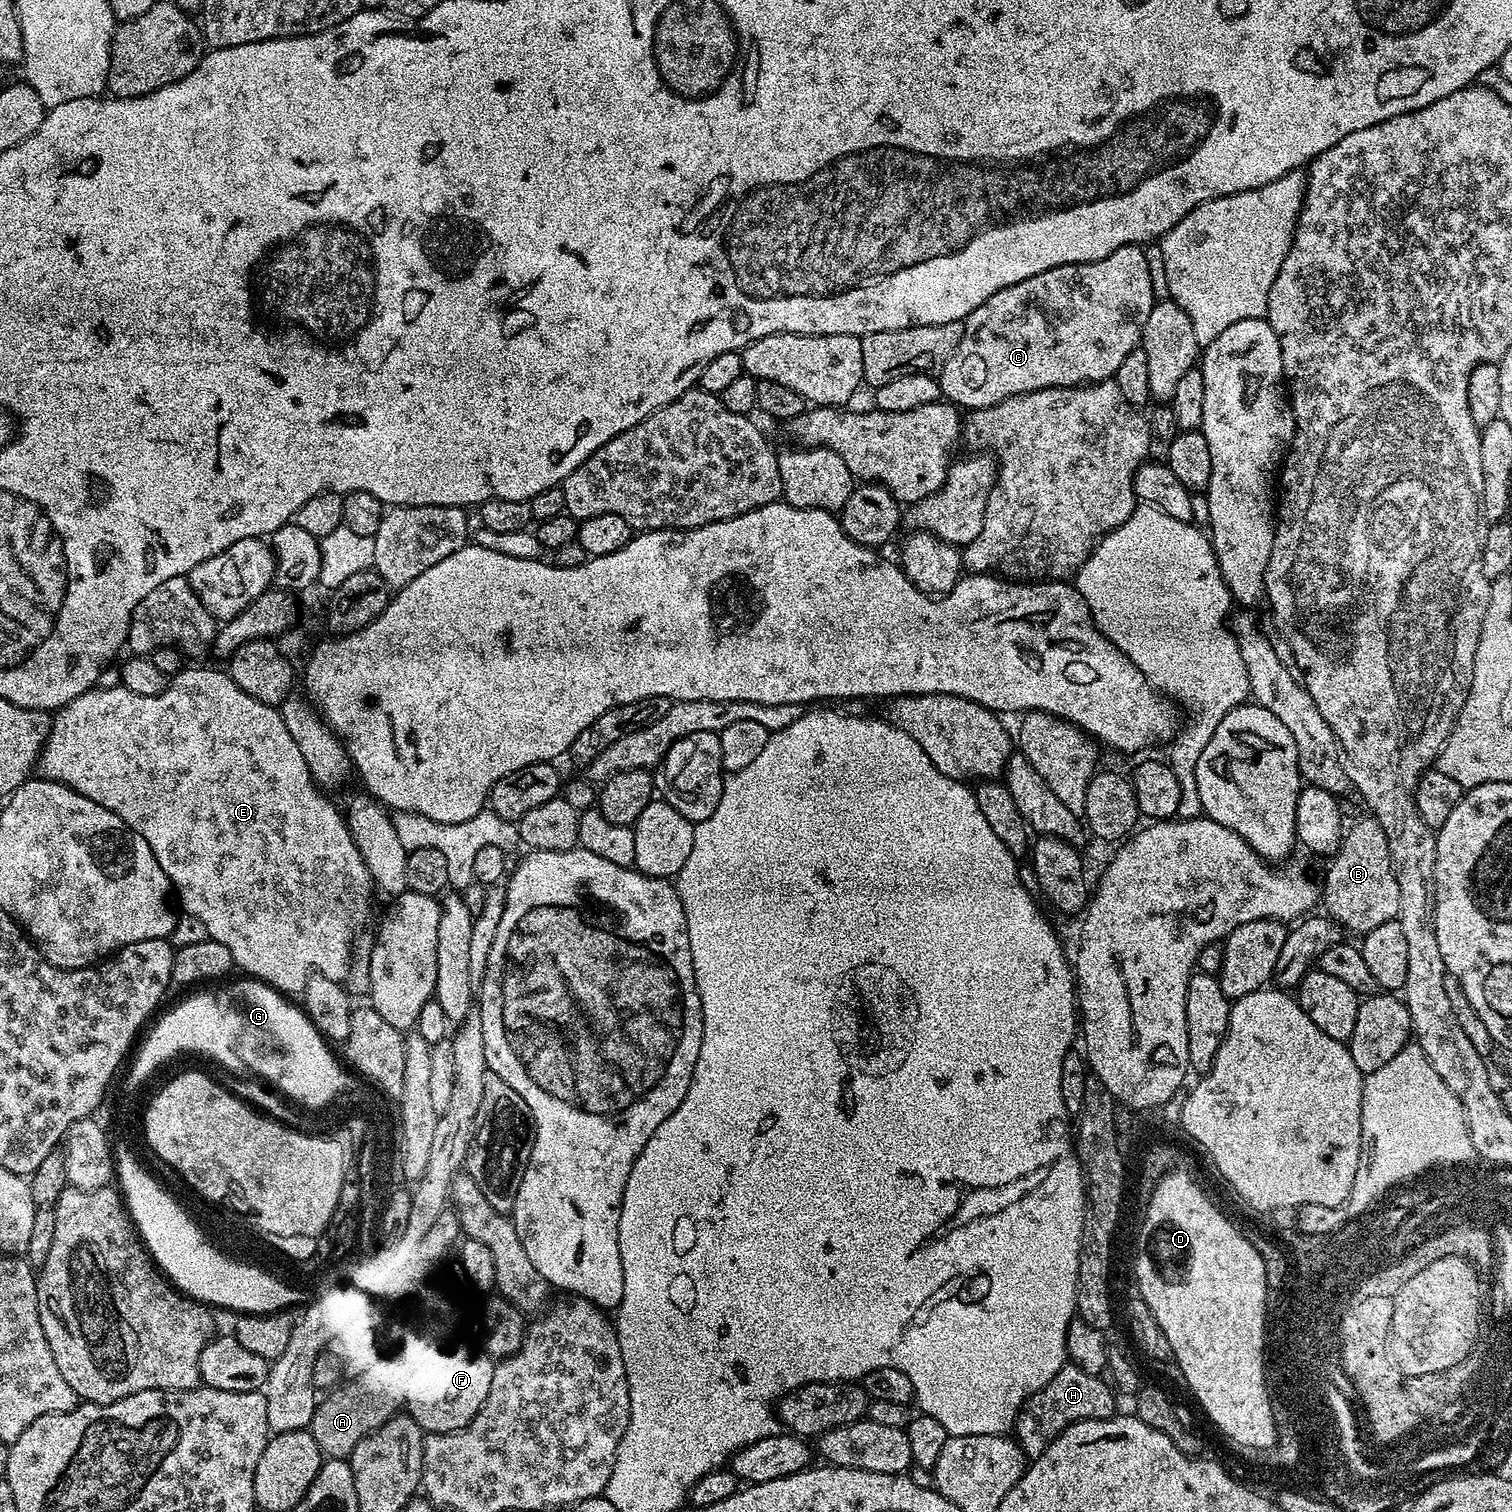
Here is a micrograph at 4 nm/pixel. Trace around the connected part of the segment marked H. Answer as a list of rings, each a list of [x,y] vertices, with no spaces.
[[[1065,1363],[1064,1368],[1020,1408],[1014,1425],[1014,1439],[1025,1457],[1041,1456],[1070,1425],[1083,1420],[1108,1420],[1117,1415],[1116,1399],[1118,1396],[1113,1385],[1103,1375],[1086,1374],[1086,1370]]]

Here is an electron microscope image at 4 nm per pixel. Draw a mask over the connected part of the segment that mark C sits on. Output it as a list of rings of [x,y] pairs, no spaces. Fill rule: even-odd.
[[[1139,244],[1122,246],[1118,250],[1114,250],[1114,254],[1110,254],[1101,260],[1086,262],[1085,264],[1058,266],[1054,270],[1034,274],[1034,278],[1026,278],[1026,282],[1014,282],[1014,286],[1006,286],[1006,290],[998,290],[998,294],[986,298],[986,302],[982,302],[982,306],[978,306],[978,310],[971,312],[968,319],[964,321],[962,342],[958,342],[958,350],[954,350],[954,354],[950,354],[946,366],[938,374],[943,399],[947,403],[955,404],[957,409],[960,410],[989,408],[1006,398],[1026,394],[1030,390],[1076,388],[1080,384],[1097,384],[1103,380],[1113,379],[1118,366],[1122,366],[1122,362],[1126,362],[1126,354],[1130,354],[1130,350],[1140,347],[1142,326],[1146,326],[1146,318],[1150,318],[1150,310],[1156,301],[1156,295],[1150,286],[1150,270],[1146,262],[1146,254],[1144,248]]]

